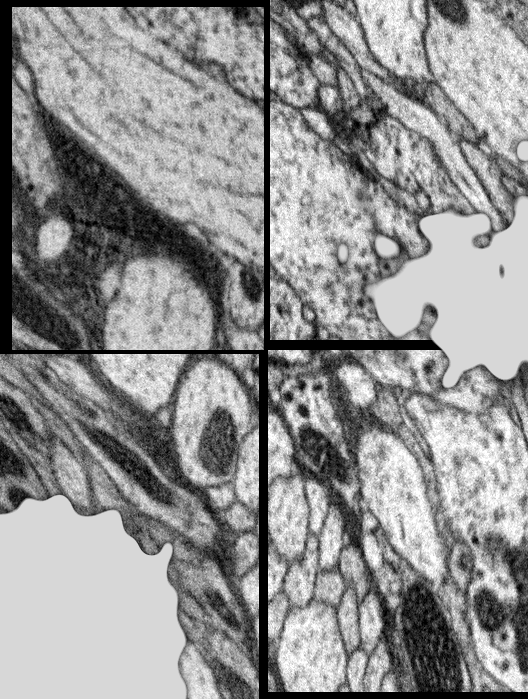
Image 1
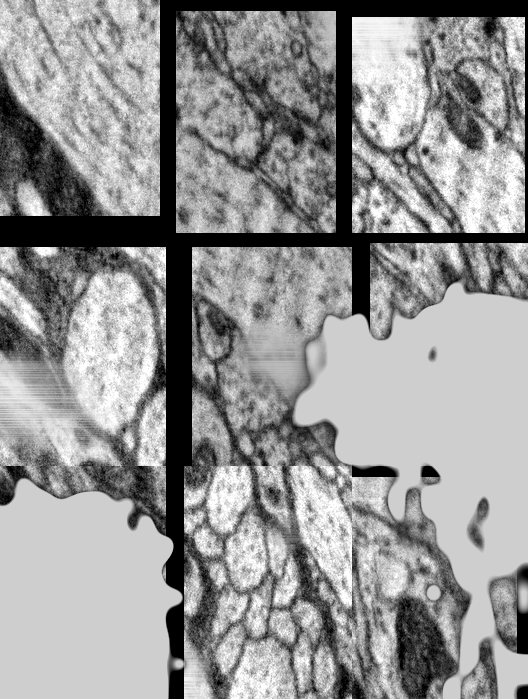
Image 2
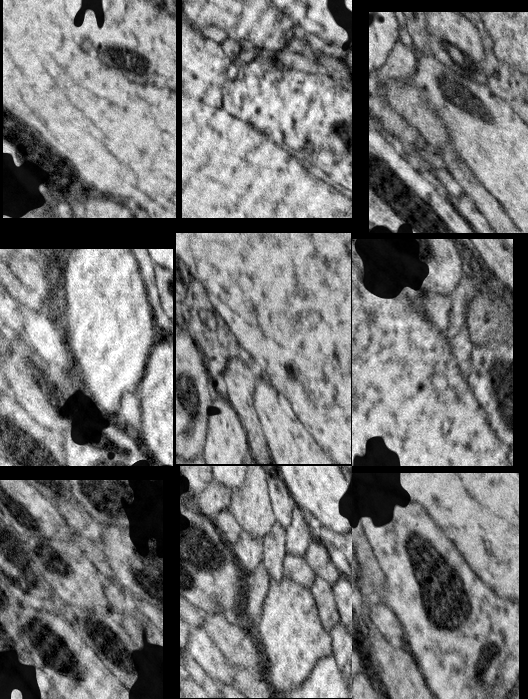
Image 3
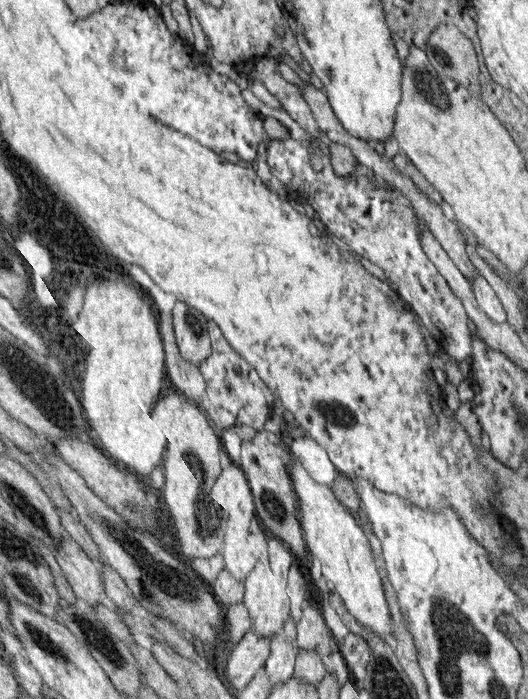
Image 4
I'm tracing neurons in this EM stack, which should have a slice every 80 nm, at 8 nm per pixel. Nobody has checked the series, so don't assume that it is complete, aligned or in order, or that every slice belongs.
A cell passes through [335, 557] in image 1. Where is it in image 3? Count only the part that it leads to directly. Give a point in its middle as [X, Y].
[299, 534]

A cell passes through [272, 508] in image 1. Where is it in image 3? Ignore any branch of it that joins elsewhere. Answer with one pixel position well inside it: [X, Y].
[252, 506]

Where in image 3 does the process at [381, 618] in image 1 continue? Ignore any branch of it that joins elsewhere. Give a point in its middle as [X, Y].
[351, 610]

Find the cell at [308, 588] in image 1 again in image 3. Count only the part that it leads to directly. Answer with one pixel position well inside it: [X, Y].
[275, 549]

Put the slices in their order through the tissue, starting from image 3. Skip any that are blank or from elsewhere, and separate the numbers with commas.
3, 2, 4, 1

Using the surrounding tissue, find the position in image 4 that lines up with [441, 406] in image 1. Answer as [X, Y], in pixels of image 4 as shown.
[388, 485]

